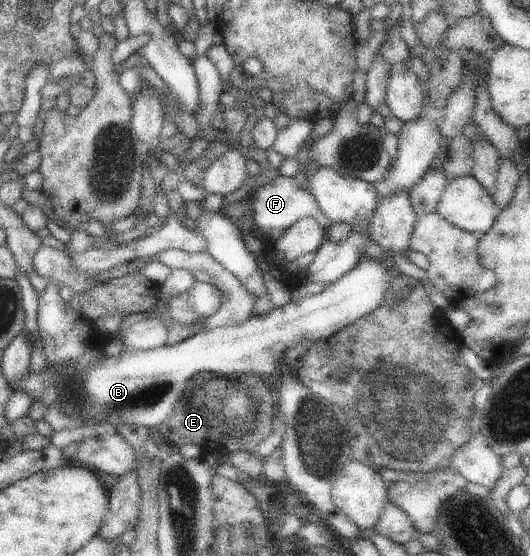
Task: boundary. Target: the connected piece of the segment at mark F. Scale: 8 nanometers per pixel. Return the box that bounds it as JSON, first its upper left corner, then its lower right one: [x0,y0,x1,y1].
[250,174,333,241]

